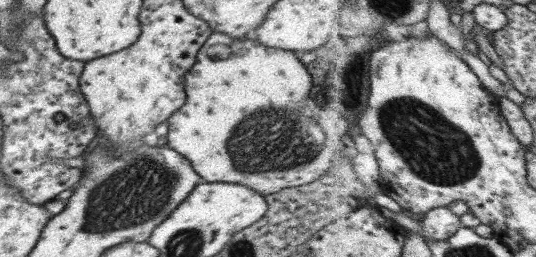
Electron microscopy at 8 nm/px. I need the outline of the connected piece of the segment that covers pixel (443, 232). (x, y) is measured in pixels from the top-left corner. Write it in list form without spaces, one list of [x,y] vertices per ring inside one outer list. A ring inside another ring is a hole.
[[[449,207],[435,208],[420,216],[422,231],[427,241],[444,241],[450,239],[462,228],[462,217],[454,214]]]

